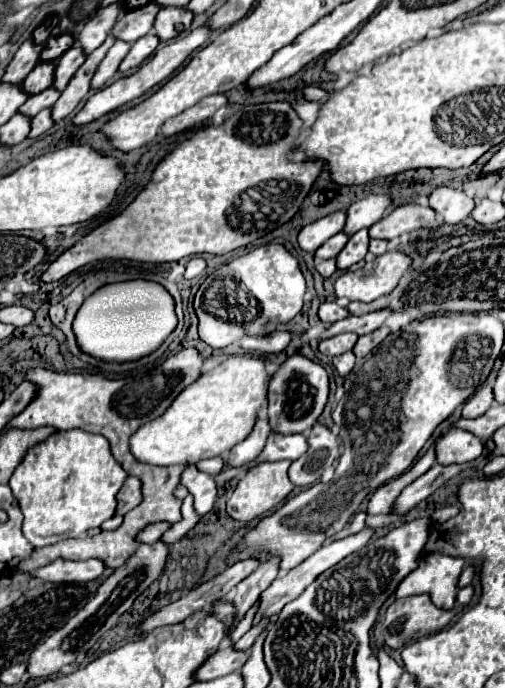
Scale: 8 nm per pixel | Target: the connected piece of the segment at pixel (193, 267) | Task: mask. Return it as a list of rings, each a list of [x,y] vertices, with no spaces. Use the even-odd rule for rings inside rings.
[[[192,257],[192,259],[188,261],[188,267],[186,267],[184,277],[186,277],[186,279],[192,279],[192,277],[200,275],[204,269],[206,269],[206,261],[204,261],[202,257]]]

